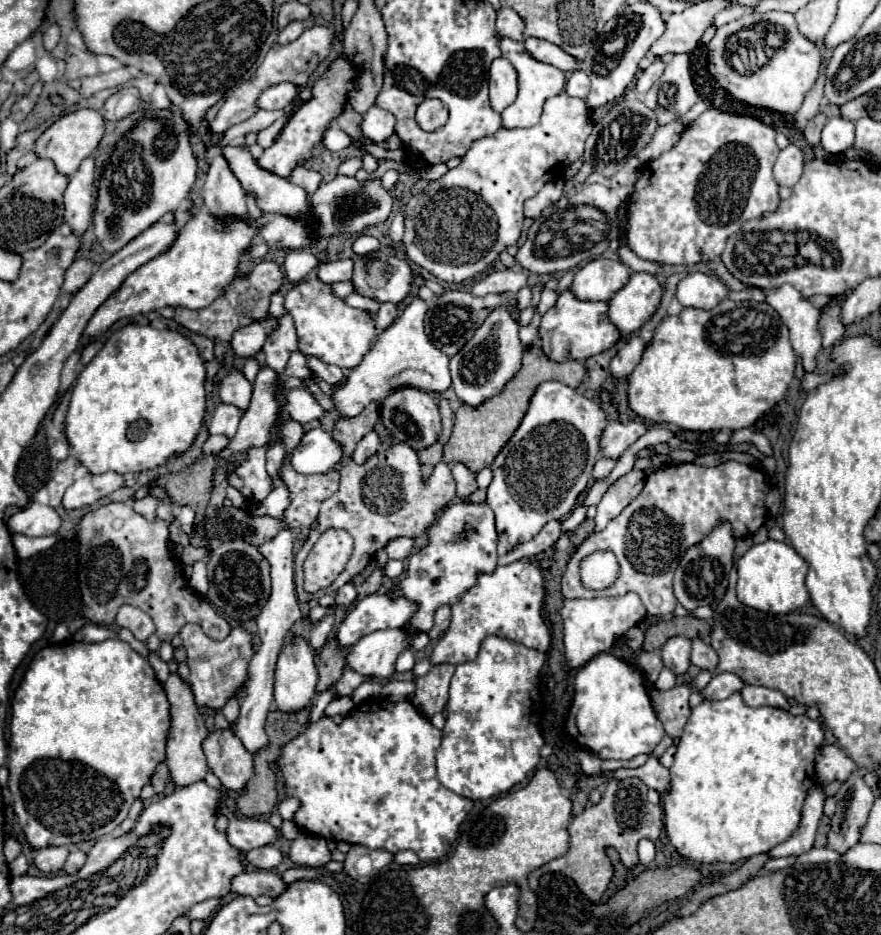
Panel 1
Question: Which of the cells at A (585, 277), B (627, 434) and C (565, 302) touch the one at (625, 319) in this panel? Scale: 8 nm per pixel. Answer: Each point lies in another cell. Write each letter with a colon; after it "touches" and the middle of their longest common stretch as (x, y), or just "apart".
A: touches (620, 287)
B: apart
C: touches (610, 322)

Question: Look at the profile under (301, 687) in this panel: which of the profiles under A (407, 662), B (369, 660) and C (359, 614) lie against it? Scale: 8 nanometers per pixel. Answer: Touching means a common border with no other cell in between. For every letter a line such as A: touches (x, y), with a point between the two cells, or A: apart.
A: apart
B: apart
C: apart

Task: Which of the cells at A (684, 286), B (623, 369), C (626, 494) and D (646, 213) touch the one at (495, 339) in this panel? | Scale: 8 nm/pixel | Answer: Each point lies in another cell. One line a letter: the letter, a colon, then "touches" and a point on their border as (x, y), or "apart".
A: apart
B: apart
C: apart
D: apart

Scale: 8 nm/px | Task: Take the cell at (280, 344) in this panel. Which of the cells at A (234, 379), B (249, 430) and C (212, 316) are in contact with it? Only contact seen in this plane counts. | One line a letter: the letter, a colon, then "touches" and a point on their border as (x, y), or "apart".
A: apart
B: touches (273, 370)
C: touches (269, 302)

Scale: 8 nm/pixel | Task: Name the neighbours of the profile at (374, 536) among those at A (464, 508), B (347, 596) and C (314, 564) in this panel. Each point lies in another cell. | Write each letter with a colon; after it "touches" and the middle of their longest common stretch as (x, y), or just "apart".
A: touches (439, 513)
B: touches (342, 586)
C: touches (342, 569)

